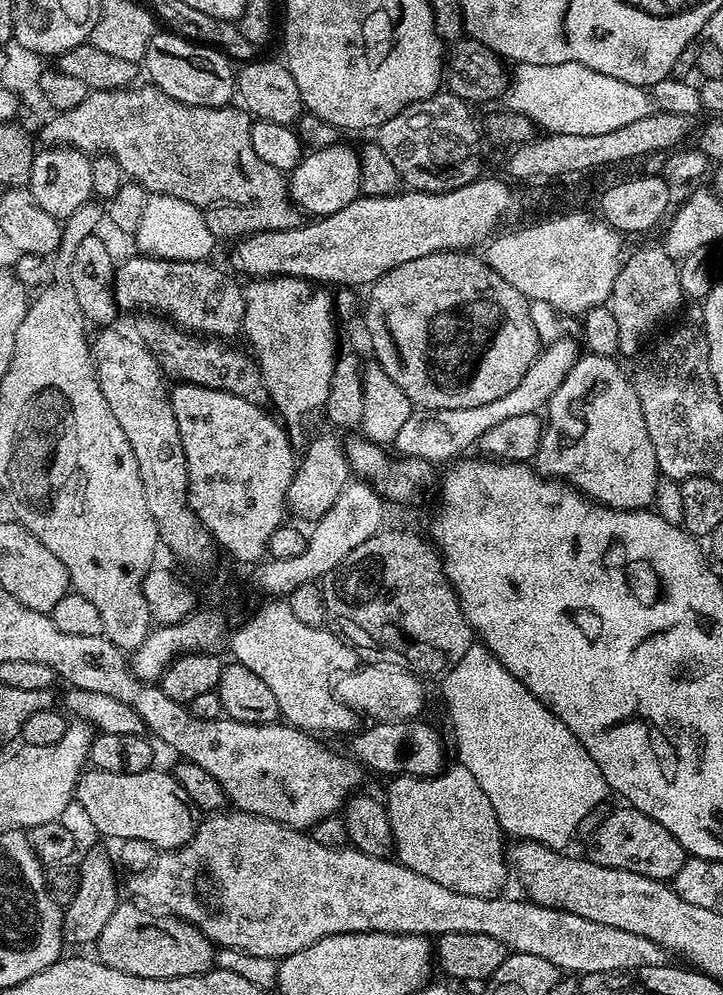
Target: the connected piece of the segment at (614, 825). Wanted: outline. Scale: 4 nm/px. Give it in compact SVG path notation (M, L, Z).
M631 806L623 807L613 807L605 821L594 830L587 841L587 859L593 860L603 868L630 870L646 878L671 881L684 865L686 859L684 847L680 845L678 838L674 838L674 834L670 834L670 830L666 830L666 826L659 824L654 817L642 814Z

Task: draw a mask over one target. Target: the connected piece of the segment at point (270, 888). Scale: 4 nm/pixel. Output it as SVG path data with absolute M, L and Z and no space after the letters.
M221 810L201 819L191 842L171 852L160 852L149 868L131 873L127 879L129 890L141 905L190 922L213 945L258 954L274 961L298 954L298 950L306 950L306 946L314 946L314 942L327 936L351 932L397 932L429 938L439 938L445 932L486 934L512 952L538 954L538 958L554 962L564 974L632 974L646 966L662 966L670 960L670 953L658 946L658 942L650 942L650 938L642 938L640 934L630 934L630 930L602 926L602 922L590 922L590 918L565 912L563 908L534 904L527 898L504 900L458 894L446 890L446 886L438 886L438 882L430 882L430 878L414 874L414 870L395 859L371 857L353 846L318 846L307 831L239 810Z

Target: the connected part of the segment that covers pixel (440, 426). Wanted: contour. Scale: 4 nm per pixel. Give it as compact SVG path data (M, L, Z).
M556 340L553 344L545 343L530 370L526 370L522 382L518 382L518 386L514 386L510 394L502 394L502 398L494 398L494 402L486 402L486 406L466 406L466 410L413 410L410 418L406 418L406 423L398 429L394 441L395 451L404 458L429 462L444 459L447 461L457 454L467 453L464 451L471 444L472 447L479 445L482 434L498 426L498 422L506 422L506 418L515 418L518 414L539 413L547 405L554 390L562 386L562 378L566 378L566 374L576 365L577 359L578 351L576 352L574 341Z

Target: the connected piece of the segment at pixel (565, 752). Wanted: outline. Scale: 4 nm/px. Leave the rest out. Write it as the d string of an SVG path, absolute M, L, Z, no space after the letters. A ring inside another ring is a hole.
M473 642L470 650L446 673L442 683L452 736L460 751L459 763L478 778L478 786L482 786L486 798L490 798L501 829L516 840L533 840L547 848L567 849L564 847L577 835L582 818L610 796L606 778L594 758L590 758L586 746L582 746L570 726L559 720L522 681L514 678L482 642Z

